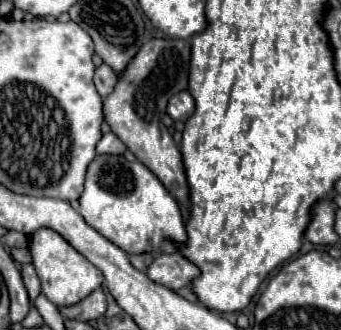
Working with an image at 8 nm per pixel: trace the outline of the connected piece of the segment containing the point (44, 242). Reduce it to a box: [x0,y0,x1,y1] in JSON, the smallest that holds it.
[28,228,104,308]

